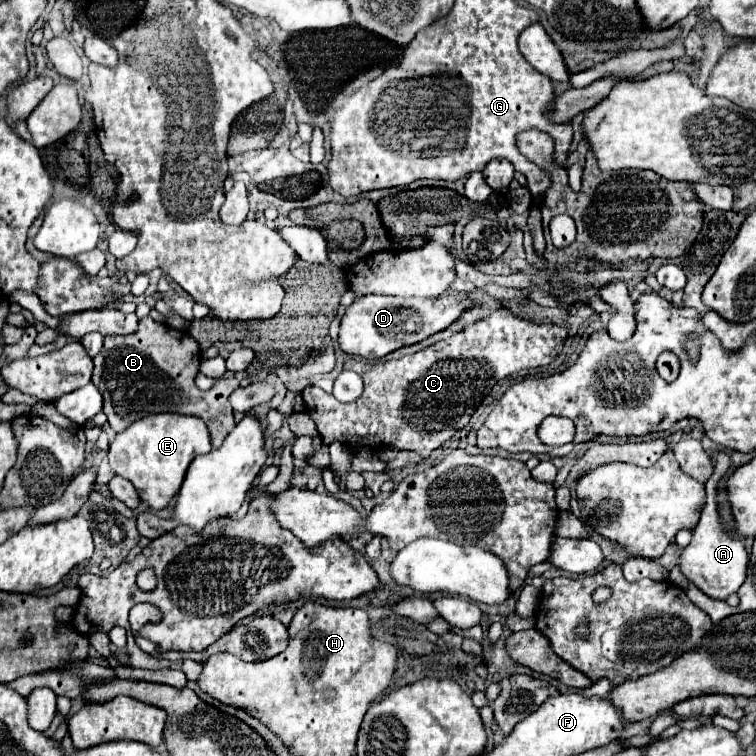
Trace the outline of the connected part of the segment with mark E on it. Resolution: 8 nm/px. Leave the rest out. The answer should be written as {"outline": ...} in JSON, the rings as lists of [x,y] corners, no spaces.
{"outline":[[[158,413],[142,417],[134,421],[126,431],[118,433],[110,443],[108,461],[116,475],[126,477],[134,485],[142,503],[146,503],[150,509],[164,509],[180,491],[192,459],[210,451],[210,433],[200,417]]]}

